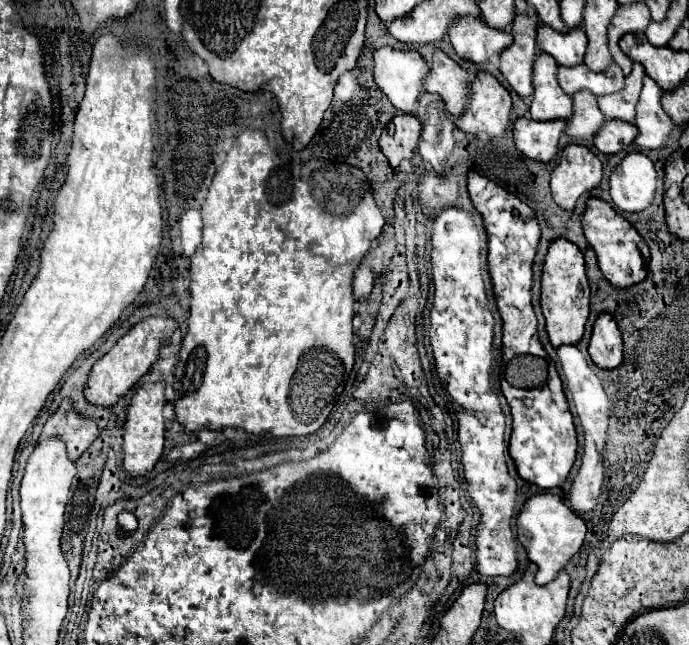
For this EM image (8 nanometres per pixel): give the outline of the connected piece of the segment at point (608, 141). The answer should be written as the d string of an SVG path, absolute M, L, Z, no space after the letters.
M605 120L603 128L595 134L595 148L601 154L617 154L625 150L637 136L635 124L623 124L621 120Z

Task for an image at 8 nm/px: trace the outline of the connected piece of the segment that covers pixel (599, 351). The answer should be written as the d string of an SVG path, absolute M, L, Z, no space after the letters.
M601 312L593 324L591 342L587 348L591 360L599 368L617 368L623 362L623 340L611 314Z

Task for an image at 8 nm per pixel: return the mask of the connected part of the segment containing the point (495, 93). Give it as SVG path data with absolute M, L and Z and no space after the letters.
M477 72L469 90L467 112L455 118L455 126L471 134L487 132L489 136L501 136L509 124L511 112L507 88L501 86L493 74Z

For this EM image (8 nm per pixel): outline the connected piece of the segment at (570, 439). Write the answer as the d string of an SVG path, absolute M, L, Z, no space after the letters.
M501 382L501 392L511 406L513 432L509 440L509 452L515 460L519 476L527 482L537 484L539 488L561 486L569 476L577 454L575 424L561 386L559 392L551 392L545 390L545 384L531 390L523 390Z

